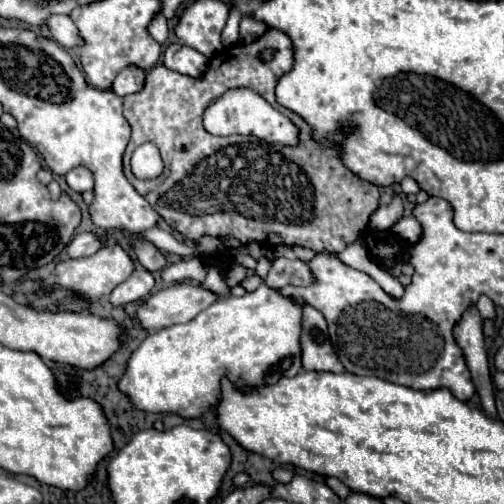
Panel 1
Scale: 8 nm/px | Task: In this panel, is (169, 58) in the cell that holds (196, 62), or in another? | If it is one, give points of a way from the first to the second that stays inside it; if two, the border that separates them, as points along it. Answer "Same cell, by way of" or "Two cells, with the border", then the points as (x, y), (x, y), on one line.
Same cell, by way of (192, 54), (184, 59), (170, 62)

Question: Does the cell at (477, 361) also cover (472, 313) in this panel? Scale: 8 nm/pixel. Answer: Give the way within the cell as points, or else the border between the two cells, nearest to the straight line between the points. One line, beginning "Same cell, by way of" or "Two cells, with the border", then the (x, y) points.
Same cell, by way of (475, 349)

